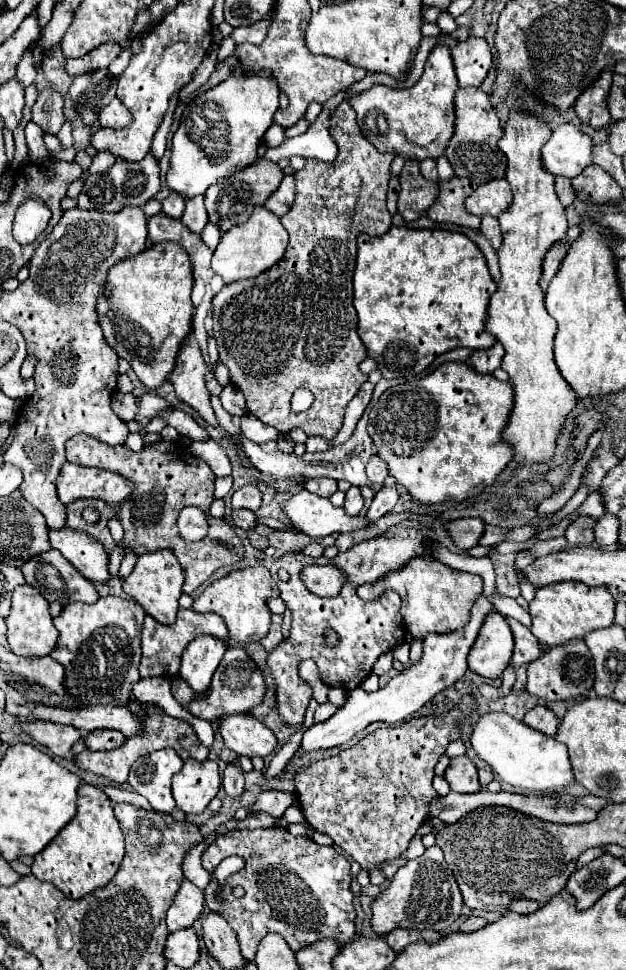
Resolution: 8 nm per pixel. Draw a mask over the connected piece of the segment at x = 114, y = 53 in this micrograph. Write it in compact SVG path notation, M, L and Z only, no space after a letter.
M106 42L94 50L90 50L86 56L74 58L74 60L66 60L66 70L70 72L70 76L80 76L84 72L96 70L96 68L108 68L110 62L118 57L122 52L120 44L116 42Z

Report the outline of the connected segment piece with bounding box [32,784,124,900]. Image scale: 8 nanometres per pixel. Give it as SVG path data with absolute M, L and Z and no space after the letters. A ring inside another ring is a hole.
M82 784L78 788L76 804L76 816L40 854L34 856L32 864L32 874L38 880L54 884L64 896L74 900L94 892L96 888L106 886L106 882L110 882L118 872L118 866L124 858L124 836L114 816L110 798L90 784Z

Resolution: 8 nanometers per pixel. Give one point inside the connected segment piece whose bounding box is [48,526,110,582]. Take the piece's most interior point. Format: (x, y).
(86, 554)

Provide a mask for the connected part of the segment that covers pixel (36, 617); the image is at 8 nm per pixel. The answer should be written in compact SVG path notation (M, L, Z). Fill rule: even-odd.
M22 584L14 588L12 594L12 606L10 606L10 614L6 616L6 640L10 644L10 650L16 656L26 656L26 658L42 658L48 656L58 640L58 630L52 624L52 616L48 610L48 602L46 598L40 596L40 592L36 592L36 588Z

